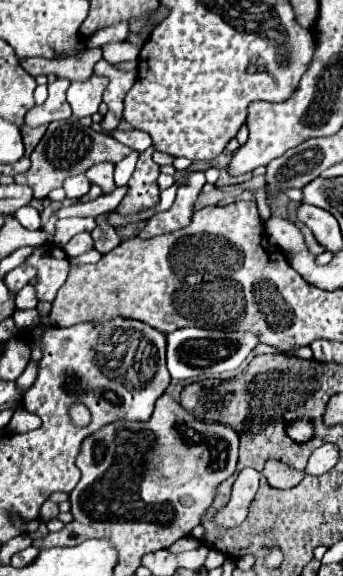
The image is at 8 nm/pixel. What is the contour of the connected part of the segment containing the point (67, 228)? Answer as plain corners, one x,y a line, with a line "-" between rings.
72,217
72,219
58,219
56,223
56,233
54,233
54,245
60,245
64,247
76,233
82,233
82,231
92,231
96,227
96,221
94,219
78,219
78,217

